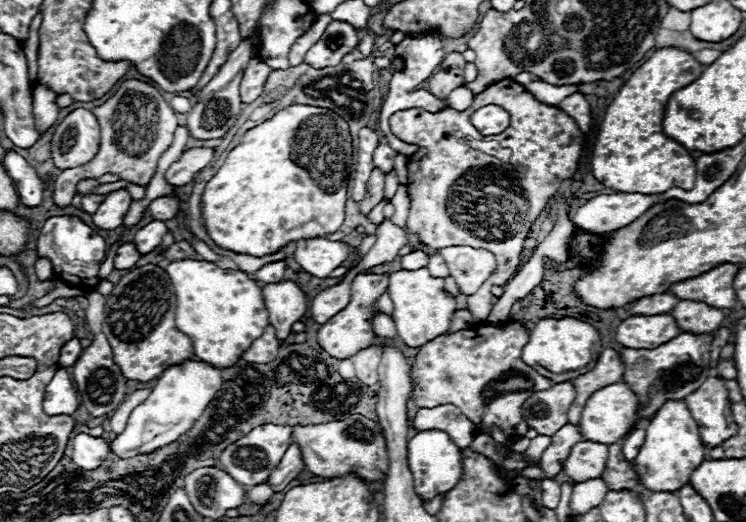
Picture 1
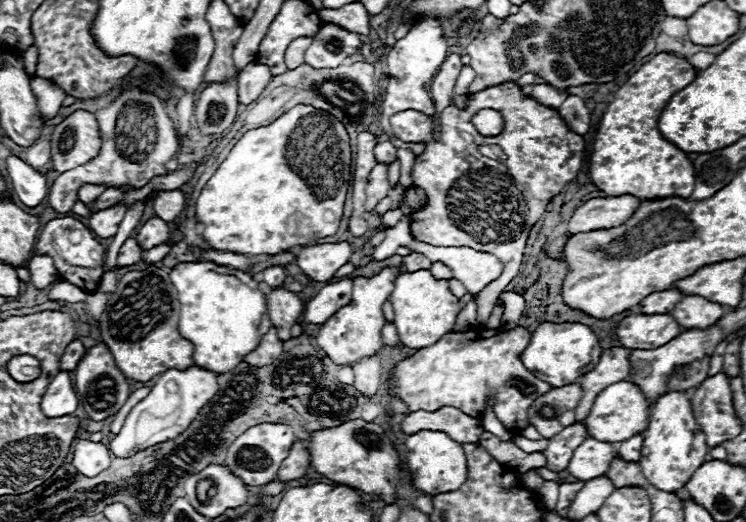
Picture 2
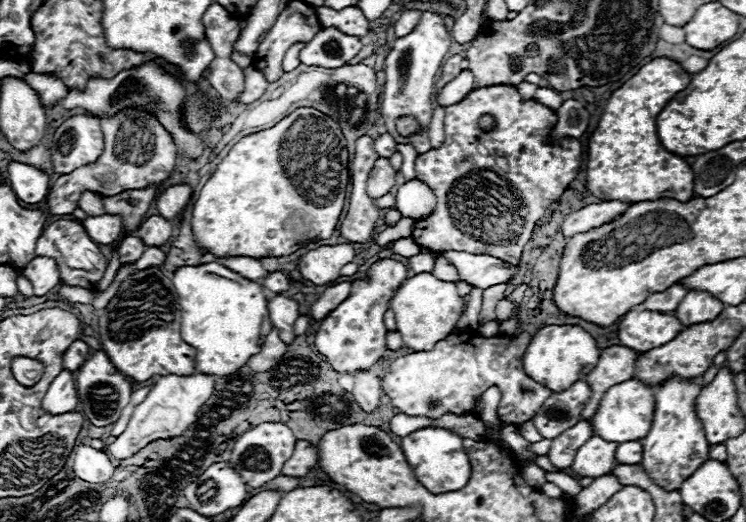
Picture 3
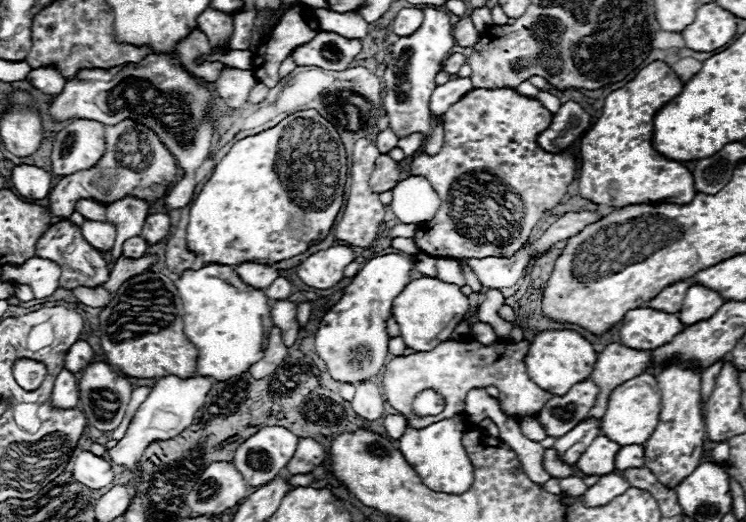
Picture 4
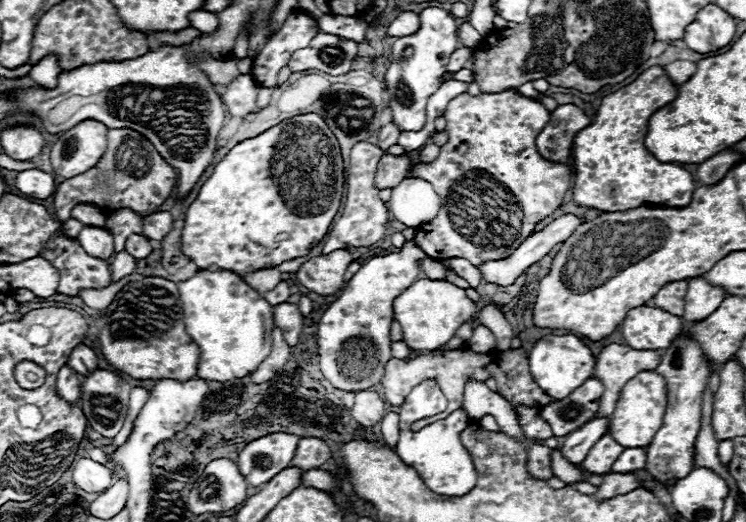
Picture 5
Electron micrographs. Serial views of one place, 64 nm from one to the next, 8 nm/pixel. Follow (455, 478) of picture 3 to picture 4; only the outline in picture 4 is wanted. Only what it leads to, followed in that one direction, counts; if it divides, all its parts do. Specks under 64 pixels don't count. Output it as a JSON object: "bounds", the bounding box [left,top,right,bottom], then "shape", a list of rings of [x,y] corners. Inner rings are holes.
{"bounds":[398,414,474,494],"shape":[[[456,414],[450,420],[442,420],[438,424],[430,424],[420,430],[408,428],[404,436],[398,440],[398,450],[404,454],[406,462],[418,472],[418,476],[430,490],[446,494],[462,494],[472,486],[474,466],[462,446],[462,434],[466,428],[468,428],[466,416]]]}

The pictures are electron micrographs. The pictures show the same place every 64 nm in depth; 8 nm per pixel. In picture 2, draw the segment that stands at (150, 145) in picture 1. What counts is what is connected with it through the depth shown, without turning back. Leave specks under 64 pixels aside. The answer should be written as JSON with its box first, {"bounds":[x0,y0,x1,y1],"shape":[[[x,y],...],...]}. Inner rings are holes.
{"bounds":[48,88,176,212],"shape":[[[138,88],[122,90],[106,108],[96,112],[96,120],[102,132],[100,154],[84,166],[62,172],[48,194],[48,202],[56,212],[70,212],[78,200],[78,188],[82,184],[108,184],[120,186],[130,184],[136,188],[146,186],[154,176],[166,174],[164,162],[176,150],[176,128],[166,108],[156,94]]]}

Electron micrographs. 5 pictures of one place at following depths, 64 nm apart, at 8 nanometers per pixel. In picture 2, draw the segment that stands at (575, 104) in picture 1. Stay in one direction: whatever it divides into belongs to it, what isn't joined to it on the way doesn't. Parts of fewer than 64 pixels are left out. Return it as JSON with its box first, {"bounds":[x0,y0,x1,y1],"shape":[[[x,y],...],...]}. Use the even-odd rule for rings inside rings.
{"bounds":[558,96,590,134],"shape":[[[568,96],[560,108],[558,108],[560,116],[566,120],[566,124],[570,126],[570,130],[574,130],[576,134],[586,134],[590,128],[590,112],[584,104],[582,98],[578,96]]]}

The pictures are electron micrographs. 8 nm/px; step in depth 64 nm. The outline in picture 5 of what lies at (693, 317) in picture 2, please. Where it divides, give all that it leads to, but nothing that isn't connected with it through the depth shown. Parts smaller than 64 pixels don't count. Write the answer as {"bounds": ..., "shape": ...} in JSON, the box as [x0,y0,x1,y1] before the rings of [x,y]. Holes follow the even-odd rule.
{"bounds":[684,278,726,322],"shape":[[[692,278],[686,292],[686,312],[684,322],[698,322],[710,316],[726,298],[726,292],[718,286],[708,284],[704,278]]]}

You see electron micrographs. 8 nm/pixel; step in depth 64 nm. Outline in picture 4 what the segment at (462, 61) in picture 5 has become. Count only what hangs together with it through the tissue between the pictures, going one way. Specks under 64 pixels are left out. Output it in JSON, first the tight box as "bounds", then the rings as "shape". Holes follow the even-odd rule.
{"bounds":[444,54,466,76],"shape":[[[452,54],[448,60],[446,60],[446,64],[444,64],[444,72],[448,72],[450,76],[454,76],[454,74],[458,74],[458,70],[460,70],[460,66],[466,62],[466,58],[464,58],[464,54]]]}

